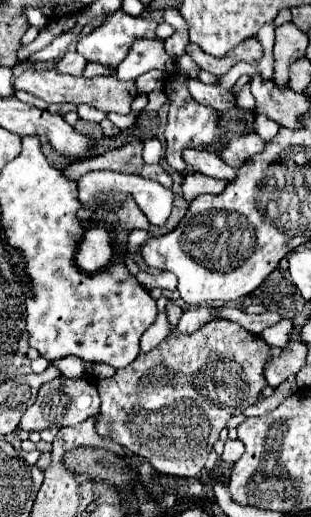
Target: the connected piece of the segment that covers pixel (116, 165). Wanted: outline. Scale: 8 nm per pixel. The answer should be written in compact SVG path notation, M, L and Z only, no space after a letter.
M131 141L115 151L107 151L105 155L99 155L99 157L87 159L87 161L79 161L79 163L71 163L65 169L65 173L67 173L67 177L79 179L81 175L85 175L89 171L107 169L107 171L117 171L117 173L141 175L145 179L153 179L165 187L171 187L171 183L173 183L171 175L161 165L147 165L141 157L141 151L143 151L143 141Z

